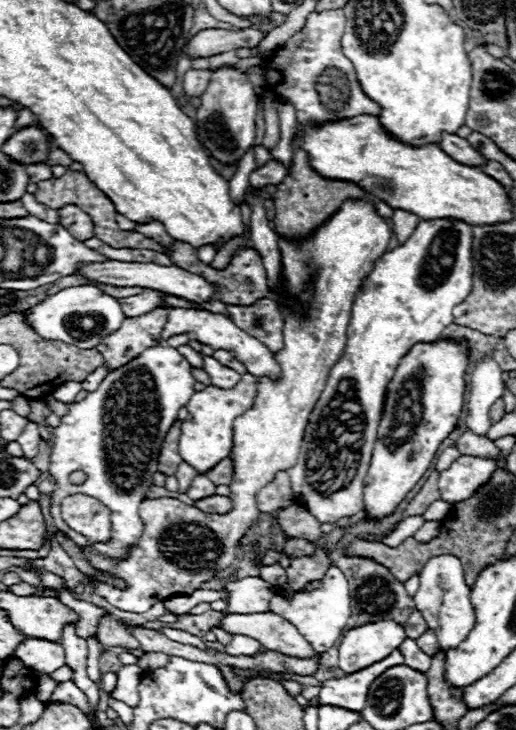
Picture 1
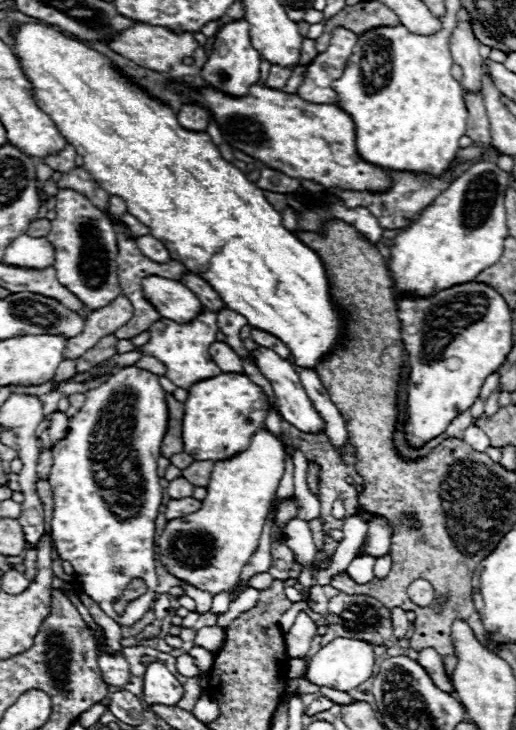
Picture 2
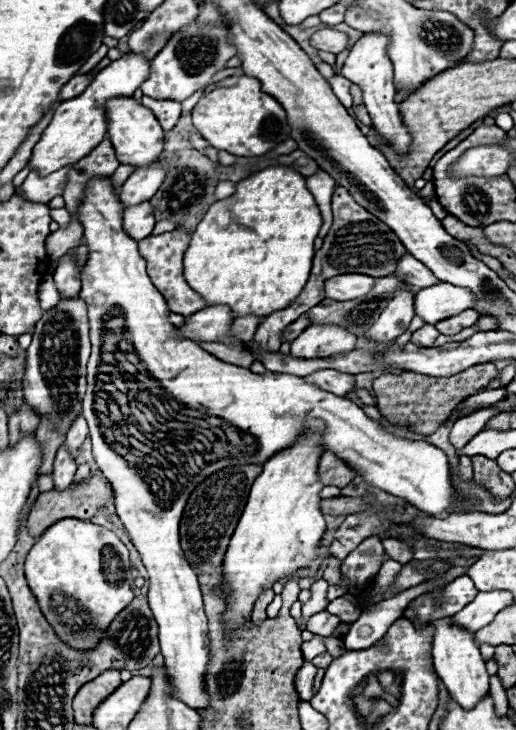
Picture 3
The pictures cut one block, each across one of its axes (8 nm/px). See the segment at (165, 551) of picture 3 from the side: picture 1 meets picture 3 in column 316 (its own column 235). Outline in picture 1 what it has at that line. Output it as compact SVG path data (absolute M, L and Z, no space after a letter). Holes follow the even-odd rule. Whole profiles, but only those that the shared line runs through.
M246 372L246 374L242 374L240 384L236 384L232 390L208 386L202 392L196 392L196 396L192 396L192 400L186 404L188 418L182 422L178 452L184 458L184 462L188 462L192 468L196 468L198 474L206 474L220 460L230 456L232 440L234 440L232 422L234 422L234 418L242 416L246 410L252 408L252 402L256 396L256 382L258 382L258 378Z

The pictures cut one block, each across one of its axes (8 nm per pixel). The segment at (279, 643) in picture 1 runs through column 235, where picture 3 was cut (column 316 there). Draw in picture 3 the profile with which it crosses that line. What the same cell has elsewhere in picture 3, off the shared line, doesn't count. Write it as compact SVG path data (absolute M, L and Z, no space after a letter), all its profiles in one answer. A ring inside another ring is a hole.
M324 610L324 612L314 614L314 616L308 620L308 630L310 630L312 634L318 634L318 636L330 636L330 634L336 630L338 624L340 624L340 618L338 618L338 616L332 616L332 614L328 614L328 612Z

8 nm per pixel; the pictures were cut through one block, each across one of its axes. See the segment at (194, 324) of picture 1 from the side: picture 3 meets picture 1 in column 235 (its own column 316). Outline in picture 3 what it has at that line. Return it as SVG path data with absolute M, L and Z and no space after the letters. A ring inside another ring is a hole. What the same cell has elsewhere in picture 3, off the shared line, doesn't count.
M310 324L296 340L290 352L296 356L332 356L332 352L348 352L356 346L356 336L336 324Z

